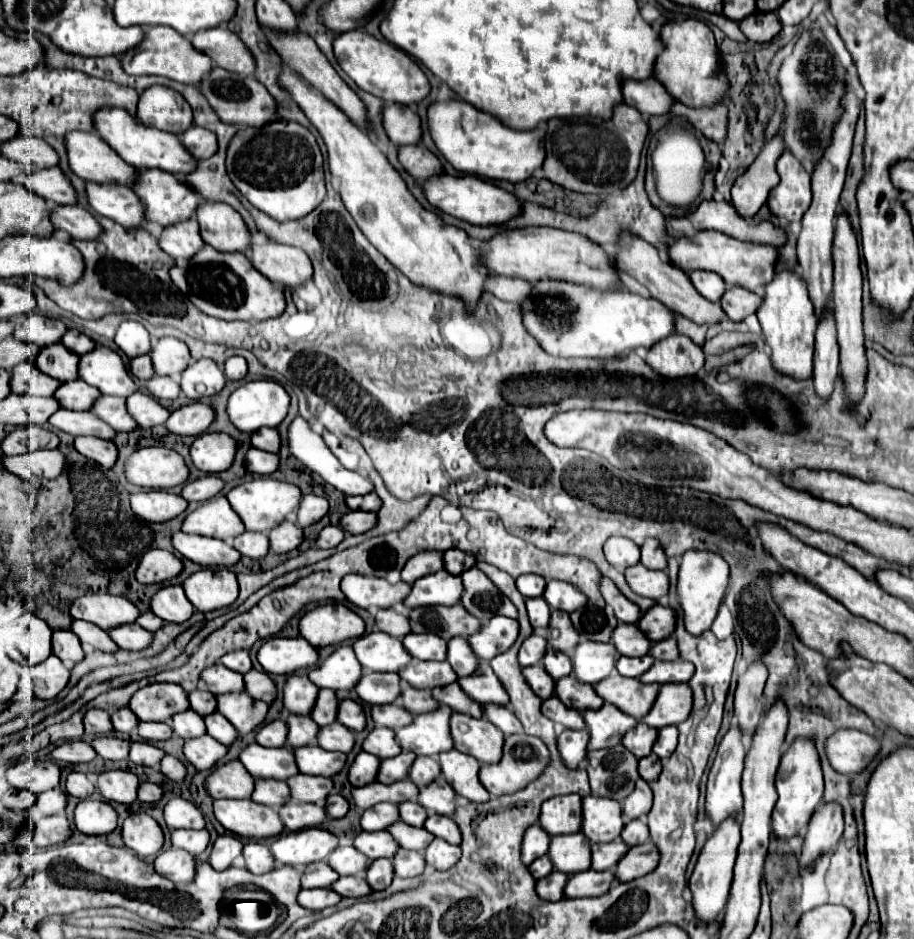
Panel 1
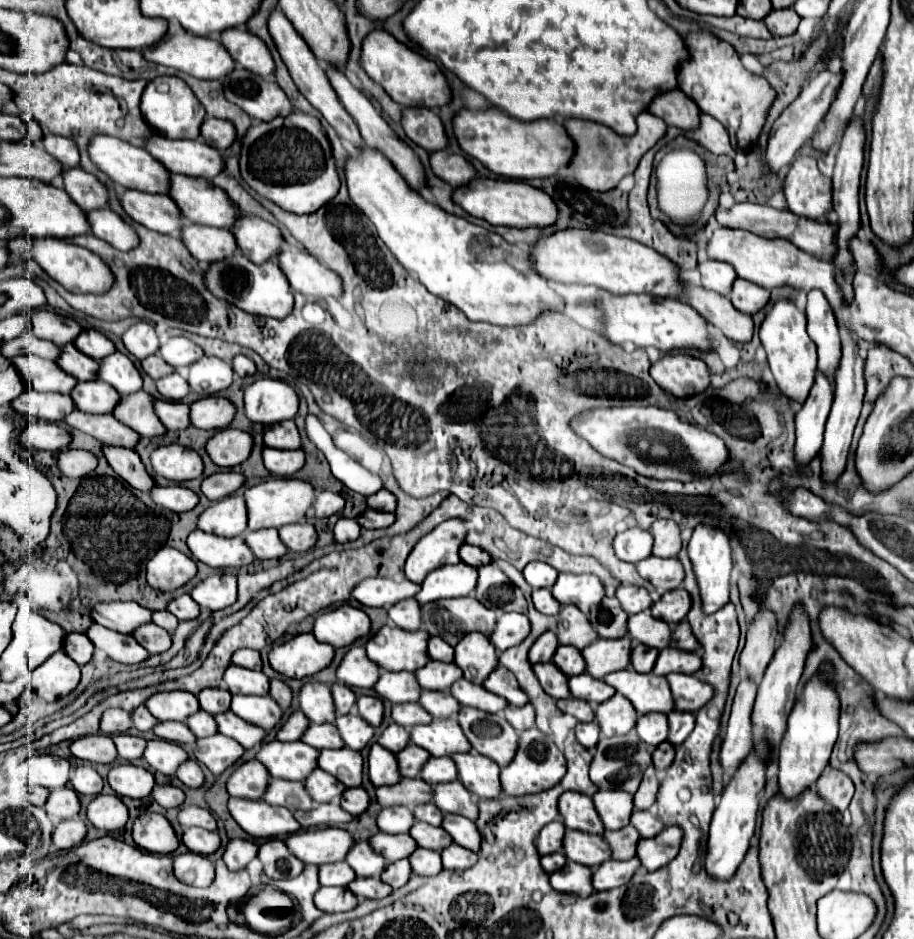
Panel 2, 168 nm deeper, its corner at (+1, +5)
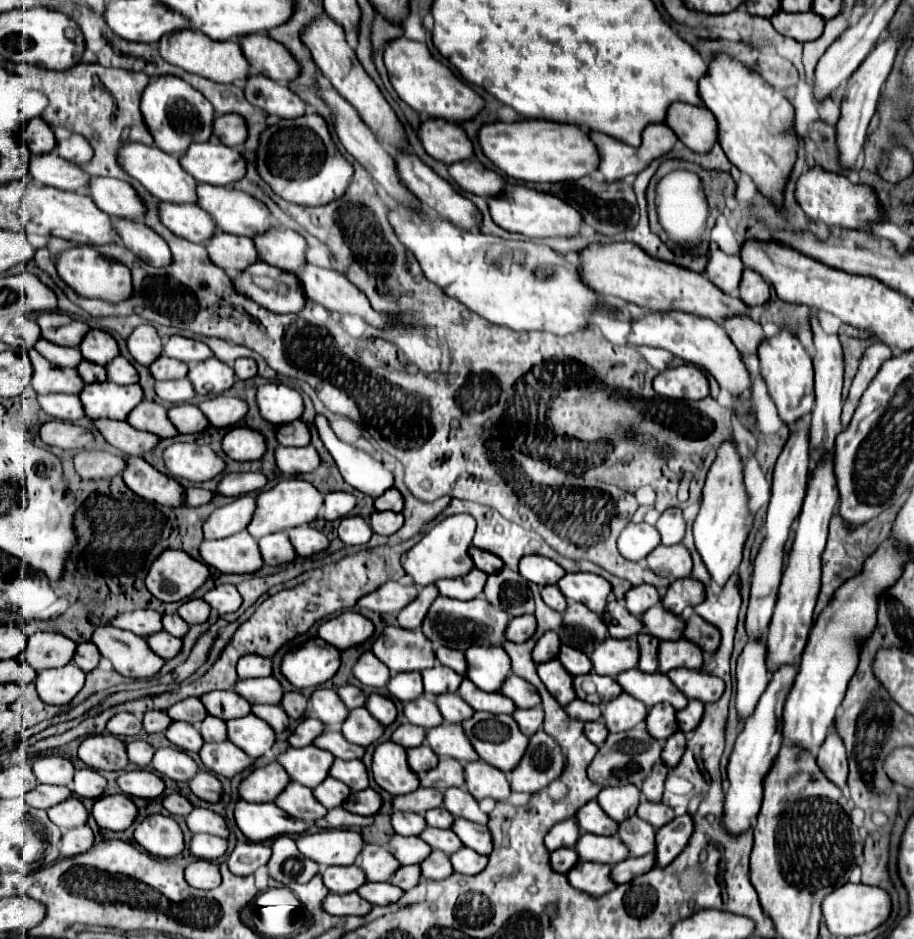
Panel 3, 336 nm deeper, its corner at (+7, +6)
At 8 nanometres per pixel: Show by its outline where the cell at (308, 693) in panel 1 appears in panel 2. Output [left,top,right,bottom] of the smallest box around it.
[298,682,334,724]

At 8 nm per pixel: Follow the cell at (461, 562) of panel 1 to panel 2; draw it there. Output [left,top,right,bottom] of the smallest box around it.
[460,544,492,566]

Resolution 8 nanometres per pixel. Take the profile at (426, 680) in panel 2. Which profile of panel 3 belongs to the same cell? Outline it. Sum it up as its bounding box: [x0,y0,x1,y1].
[422,663,462,695]

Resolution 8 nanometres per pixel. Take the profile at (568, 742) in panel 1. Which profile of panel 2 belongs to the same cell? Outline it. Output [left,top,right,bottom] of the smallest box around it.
[576,722,598,748]

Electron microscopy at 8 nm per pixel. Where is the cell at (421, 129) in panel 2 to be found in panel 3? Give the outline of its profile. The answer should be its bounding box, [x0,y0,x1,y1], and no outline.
[418,119,474,165]

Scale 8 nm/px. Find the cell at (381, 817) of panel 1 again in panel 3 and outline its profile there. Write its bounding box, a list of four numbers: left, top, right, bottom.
[392,811,426,835]

